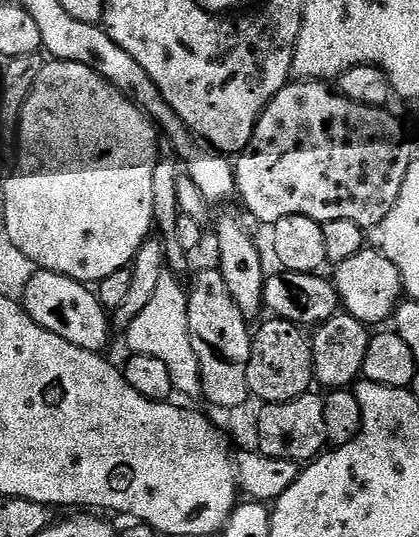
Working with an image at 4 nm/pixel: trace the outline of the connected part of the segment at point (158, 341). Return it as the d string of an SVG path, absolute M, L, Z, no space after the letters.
M165 272L158 276L158 288L154 296L150 296L150 304L138 312L134 321L126 327L128 334L128 350L133 354L154 356L166 363L170 368L172 389L177 395L185 394L188 398L201 397L200 369L198 356L194 356L194 344L190 344L190 324L188 323L188 292L185 283L180 283L172 275Z

